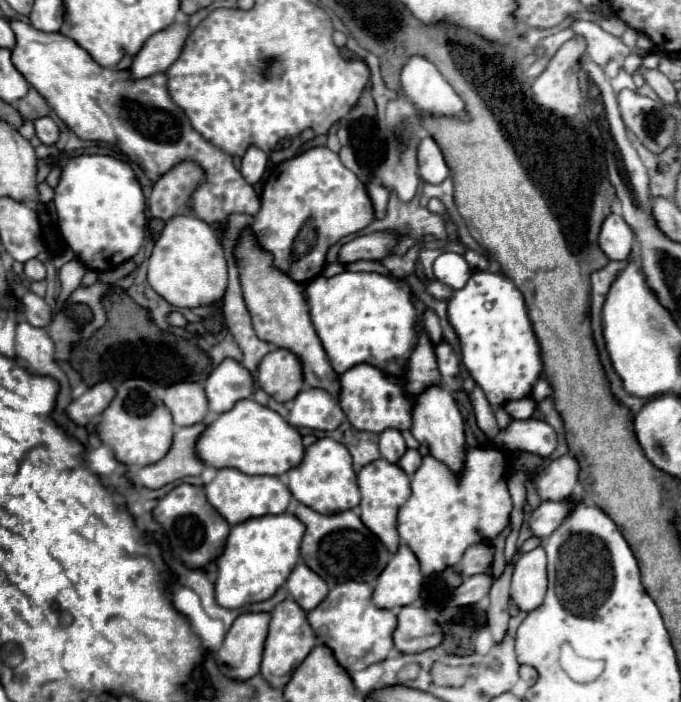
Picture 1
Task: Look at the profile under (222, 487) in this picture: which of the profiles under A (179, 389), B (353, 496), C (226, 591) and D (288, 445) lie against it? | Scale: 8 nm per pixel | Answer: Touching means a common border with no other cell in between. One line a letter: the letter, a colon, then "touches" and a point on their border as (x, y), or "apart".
A: apart
B: touches (288, 486)
C: touches (258, 517)
D: touches (248, 473)

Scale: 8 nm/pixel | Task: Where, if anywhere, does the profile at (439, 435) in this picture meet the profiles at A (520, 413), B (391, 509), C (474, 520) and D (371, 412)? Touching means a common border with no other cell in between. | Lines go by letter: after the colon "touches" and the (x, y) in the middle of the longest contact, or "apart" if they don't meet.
A: apart
B: apart
C: touches (448, 467)
D: touches (414, 402)

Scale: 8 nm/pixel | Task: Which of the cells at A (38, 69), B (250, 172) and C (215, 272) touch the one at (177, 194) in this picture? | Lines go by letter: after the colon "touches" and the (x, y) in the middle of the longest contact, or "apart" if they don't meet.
A: touches (177, 165)
B: apart
C: touches (174, 215)

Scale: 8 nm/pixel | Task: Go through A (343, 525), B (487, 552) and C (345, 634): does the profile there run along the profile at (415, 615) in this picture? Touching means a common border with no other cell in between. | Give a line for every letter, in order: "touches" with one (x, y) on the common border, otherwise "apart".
A: apart
B: apart
C: touches (393, 629)

